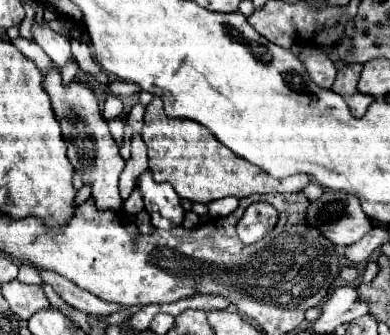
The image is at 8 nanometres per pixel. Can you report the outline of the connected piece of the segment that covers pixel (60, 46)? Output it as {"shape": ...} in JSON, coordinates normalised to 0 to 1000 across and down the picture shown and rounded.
{"shape":[[[85,63],[79,110],[85,110],[85,122],[136,176],[136,188],[141,188],[146,200],[162,200],[162,194],[182,176],[177,116],[162,110],[162,104],[146,104],[146,99],[131,93],[121,75],[100,75],[100,69]]]}

